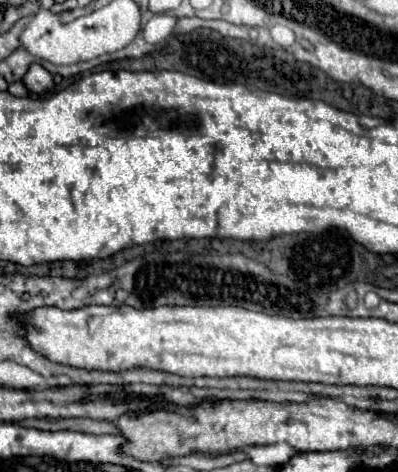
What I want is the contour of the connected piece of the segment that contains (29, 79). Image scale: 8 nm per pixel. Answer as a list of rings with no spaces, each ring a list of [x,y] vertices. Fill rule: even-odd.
[[[31,64],[27,74],[23,76],[23,84],[25,84],[25,88],[29,92],[45,94],[45,92],[49,92],[53,88],[53,78],[41,64]]]

